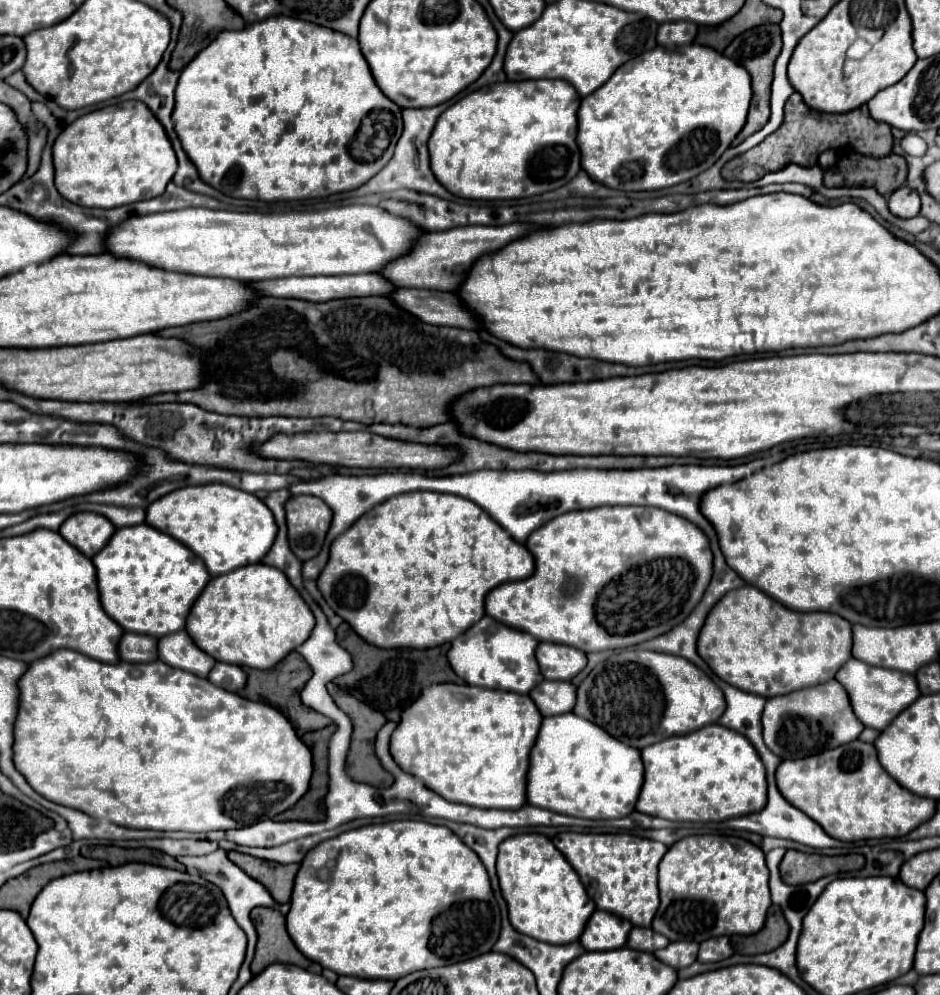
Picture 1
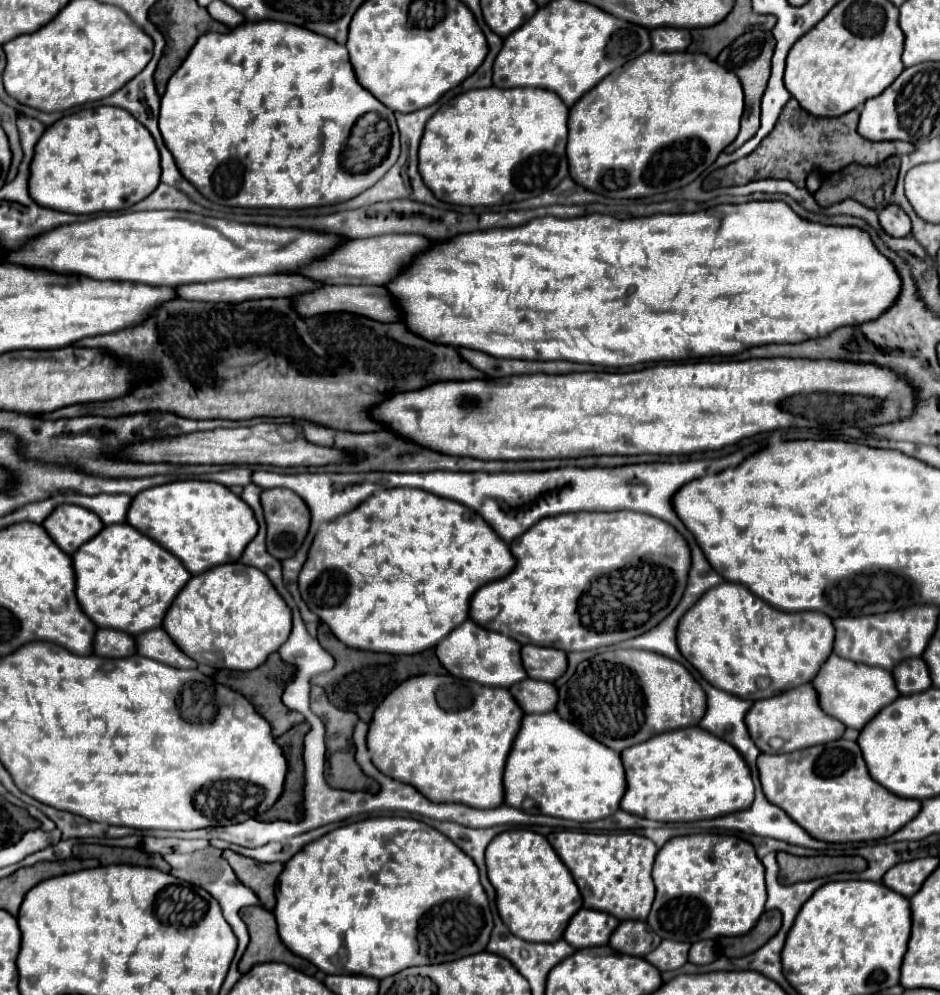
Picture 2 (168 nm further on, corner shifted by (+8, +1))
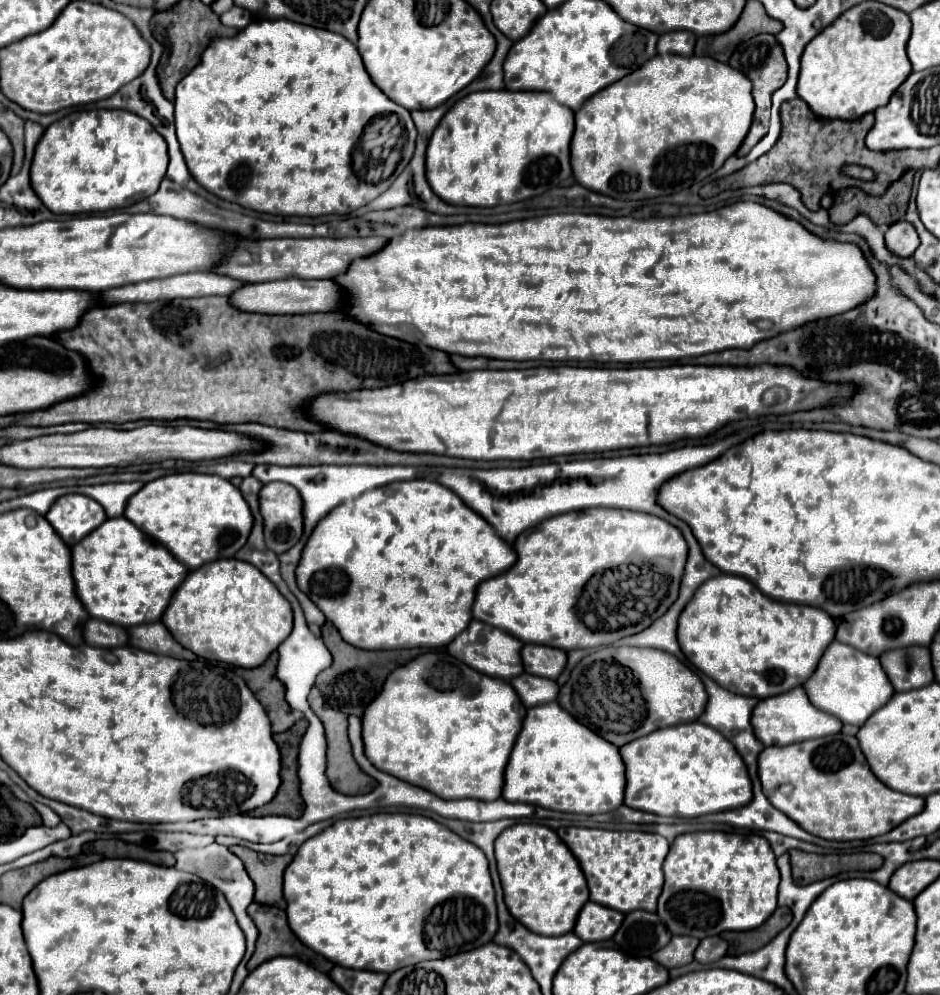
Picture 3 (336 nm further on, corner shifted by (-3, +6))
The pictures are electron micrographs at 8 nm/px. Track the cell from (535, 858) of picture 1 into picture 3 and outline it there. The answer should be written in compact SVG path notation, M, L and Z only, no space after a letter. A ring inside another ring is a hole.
M517 823L509 829L505 829L497 841L495 841L495 857L497 867L501 875L501 885L505 891L505 903L509 913L523 923L527 929L531 929L537 935L565 935L573 929L573 923L577 921L577 915L581 907L589 901L589 889L585 883L585 875L573 857L573 853L565 847L565 843L559 841L557 833L543 825L523 825Z

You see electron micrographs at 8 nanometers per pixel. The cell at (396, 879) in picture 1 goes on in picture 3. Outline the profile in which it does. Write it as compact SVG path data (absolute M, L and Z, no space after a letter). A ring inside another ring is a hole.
M377 813L377 815L367 815L367 817L349 817L349 819L339 819L331 827L327 827L321 835L311 837L309 841L299 847L295 859L291 865L285 869L285 885L283 885L285 901L287 901L287 917L289 917L289 927L297 935L297 939L307 945L309 949L321 953L335 965L351 969L365 969L391 974L401 967L421 963L427 959L441 959L447 955L457 955L469 949L477 949L481 945L487 945L493 941L499 923L497 923L497 905L495 905L495 891L489 875L489 863L483 855L483 851L455 835L451 829L443 827L441 823L415 815L415 813Z

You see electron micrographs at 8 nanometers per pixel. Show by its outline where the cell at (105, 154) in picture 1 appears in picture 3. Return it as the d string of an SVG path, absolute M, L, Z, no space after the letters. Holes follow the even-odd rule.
M89 109L51 123L35 147L33 189L53 213L101 213L153 195L169 163L167 143L155 127L123 109Z

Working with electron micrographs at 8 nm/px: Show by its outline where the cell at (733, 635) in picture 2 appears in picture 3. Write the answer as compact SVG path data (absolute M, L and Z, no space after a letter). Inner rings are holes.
M721 573L719 577L705 581L687 603L685 611L679 617L677 639L685 657L705 675L715 679L721 687L739 695L765 699L769 695L781 695L793 687L803 685L817 669L817 663L825 649L833 643L835 629L837 627L833 617L823 609L775 601L753 587L751 581Z

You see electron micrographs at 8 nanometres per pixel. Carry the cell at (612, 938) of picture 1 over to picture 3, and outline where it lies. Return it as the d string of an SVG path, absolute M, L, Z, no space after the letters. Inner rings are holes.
M589 901L579 913L573 933L577 933L585 943L611 939L615 935L615 931L621 927L623 917L625 915L615 909L609 909L609 907Z

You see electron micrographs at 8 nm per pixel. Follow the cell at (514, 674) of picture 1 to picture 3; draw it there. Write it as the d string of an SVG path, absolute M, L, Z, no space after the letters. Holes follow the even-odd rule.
M473 619L469 623L469 627L461 635L457 635L457 639L453 639L453 643L447 647L447 651L455 659L459 659L461 663L469 665L471 669L475 669L479 673L511 681L513 677L517 677L525 671L523 663L521 663L521 647L523 647L521 639L515 639L507 631L501 631L497 627L489 627L487 623Z

